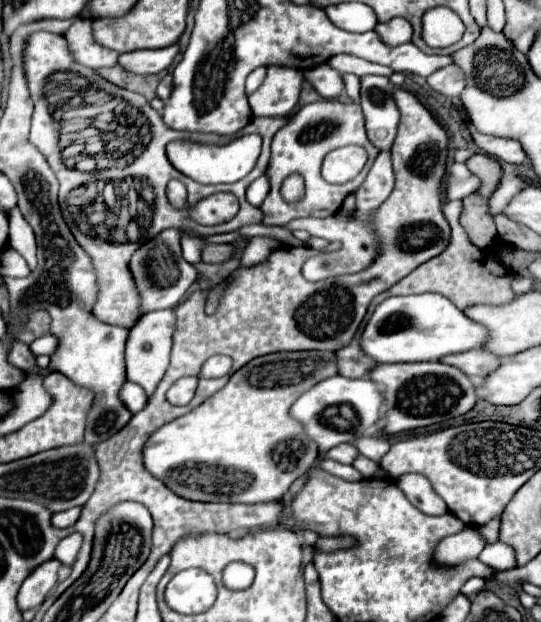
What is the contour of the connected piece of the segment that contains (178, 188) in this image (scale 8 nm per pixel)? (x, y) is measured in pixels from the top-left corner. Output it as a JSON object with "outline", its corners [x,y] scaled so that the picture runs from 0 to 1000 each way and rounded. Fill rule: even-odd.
{"outline":[[[314,291],[311,297],[311,322],[323,336],[336,336],[333,326],[344,320],[344,301],[333,291]]]}

